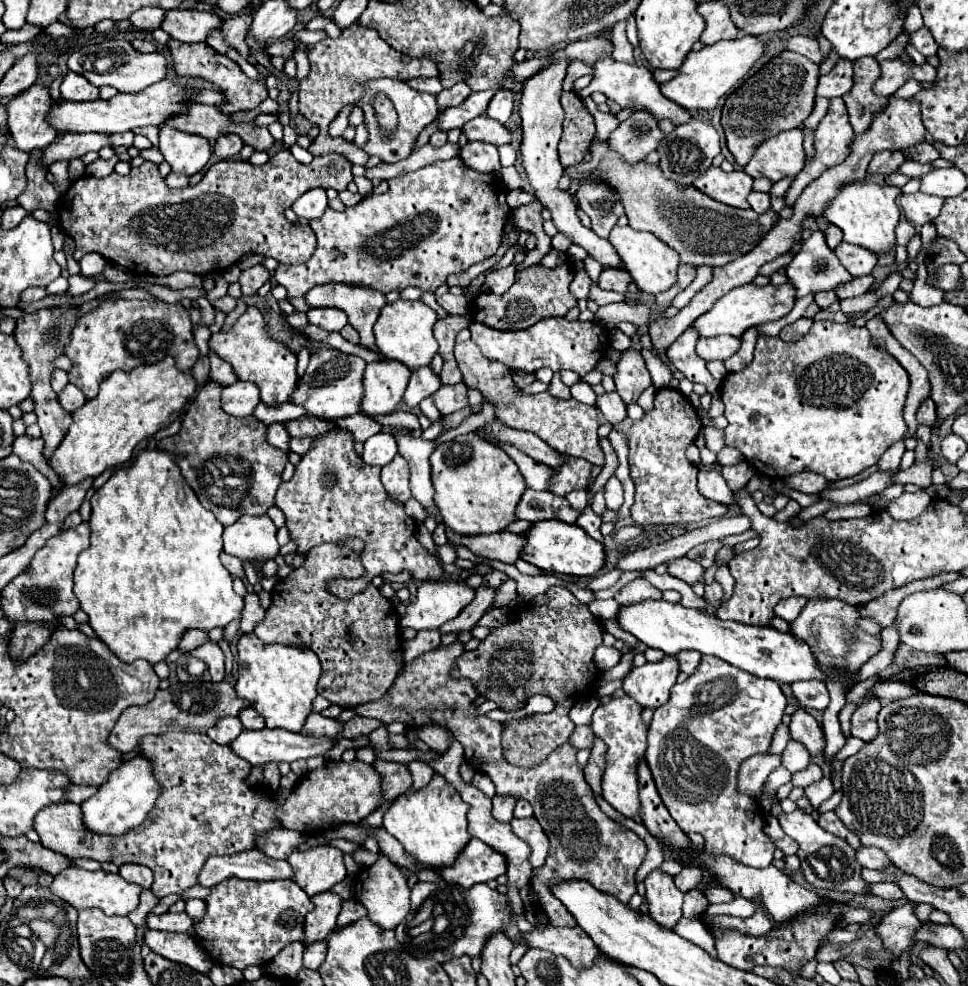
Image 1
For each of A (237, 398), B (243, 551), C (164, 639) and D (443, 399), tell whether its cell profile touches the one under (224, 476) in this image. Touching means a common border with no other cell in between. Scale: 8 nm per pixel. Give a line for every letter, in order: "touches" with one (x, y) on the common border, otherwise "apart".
A: touches (229, 413)
B: touches (244, 515)
C: touches (189, 484)
D: apart

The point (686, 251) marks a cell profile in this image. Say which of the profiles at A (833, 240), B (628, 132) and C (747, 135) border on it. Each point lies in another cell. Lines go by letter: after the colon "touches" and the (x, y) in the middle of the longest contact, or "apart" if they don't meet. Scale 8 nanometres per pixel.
A: apart
B: touches (620, 157)
C: apart

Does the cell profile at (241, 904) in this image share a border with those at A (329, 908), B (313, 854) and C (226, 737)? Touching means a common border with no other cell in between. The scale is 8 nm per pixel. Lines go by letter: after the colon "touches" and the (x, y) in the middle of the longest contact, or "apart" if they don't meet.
A: touches (305, 916)
B: touches (300, 887)
C: apart

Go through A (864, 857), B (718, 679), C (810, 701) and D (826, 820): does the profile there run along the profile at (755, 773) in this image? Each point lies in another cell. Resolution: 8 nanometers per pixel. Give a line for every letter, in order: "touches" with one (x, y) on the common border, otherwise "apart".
A: apart
B: touches (737, 776)
C: apart
D: apart

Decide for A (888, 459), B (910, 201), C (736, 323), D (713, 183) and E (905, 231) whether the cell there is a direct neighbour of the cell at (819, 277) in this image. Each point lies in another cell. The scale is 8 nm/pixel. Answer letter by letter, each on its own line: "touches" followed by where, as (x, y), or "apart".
A: apart
B: apart
C: touches (794, 290)
D: apart
E: apart

